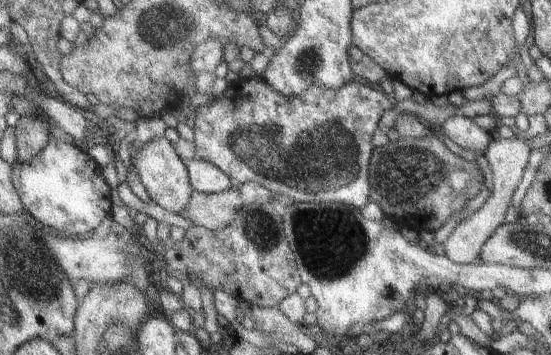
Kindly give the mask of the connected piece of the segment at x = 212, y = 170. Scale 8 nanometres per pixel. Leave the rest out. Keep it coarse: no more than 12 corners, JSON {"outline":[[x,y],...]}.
{"outline":[[199,158],[189,165],[201,193],[225,193],[236,185],[218,166]]}

